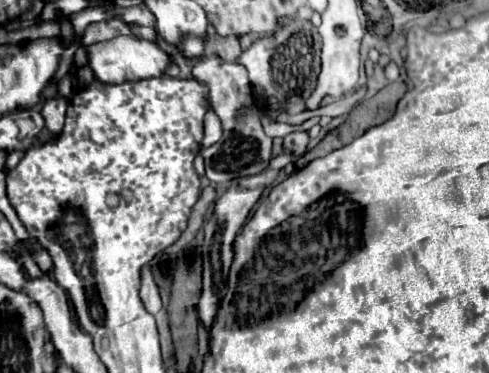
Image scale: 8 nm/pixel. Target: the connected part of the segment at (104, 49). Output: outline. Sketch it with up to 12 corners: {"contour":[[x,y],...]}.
{"contour":[[118,36],[88,46],[102,84],[162,76],[158,44]]}

